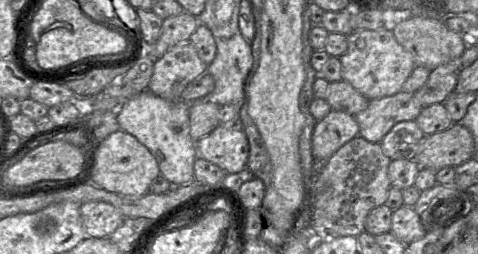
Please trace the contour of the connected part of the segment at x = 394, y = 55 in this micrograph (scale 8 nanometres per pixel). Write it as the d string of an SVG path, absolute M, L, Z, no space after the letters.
M391 29L354 30L347 35L348 49L340 57L342 80L350 83L369 100L392 96L402 87L416 67L413 56L396 40Z

